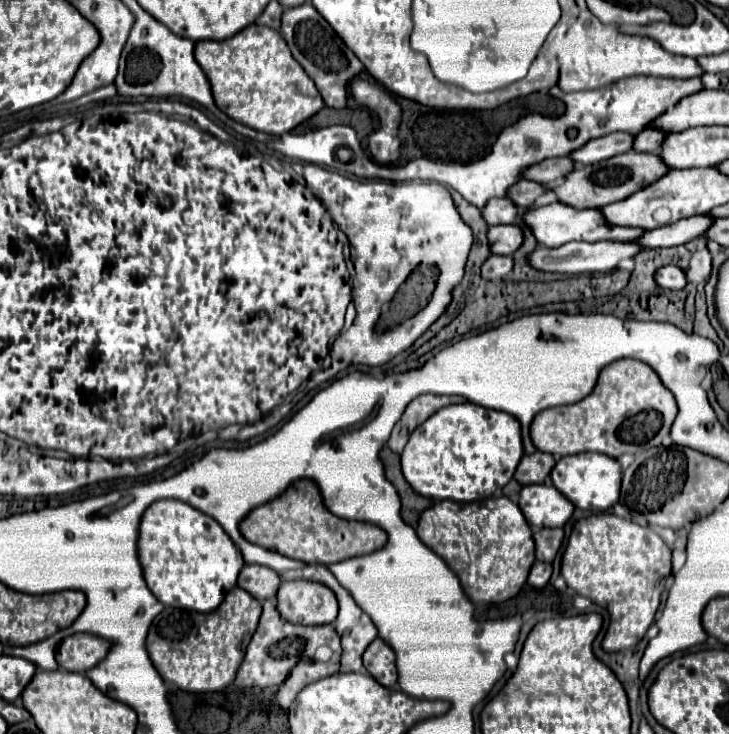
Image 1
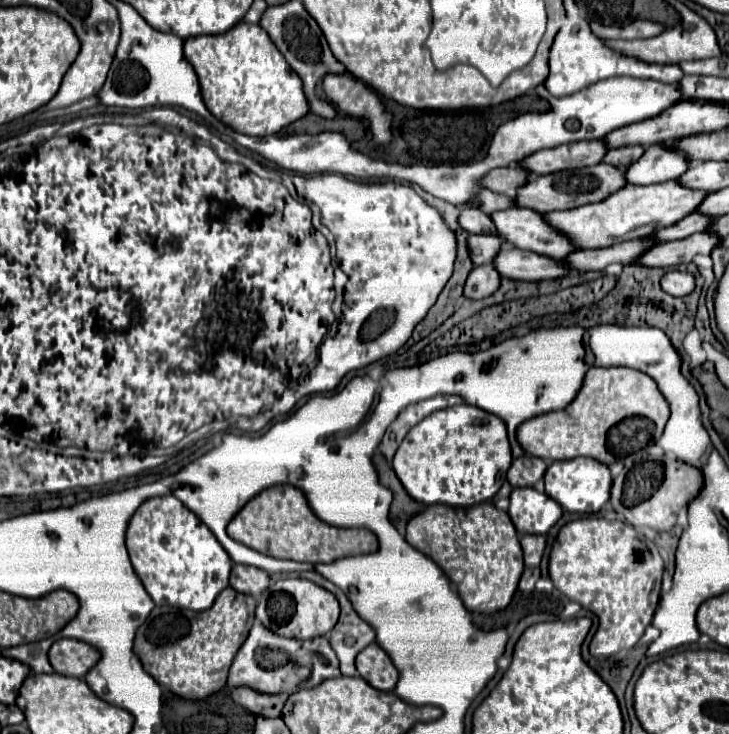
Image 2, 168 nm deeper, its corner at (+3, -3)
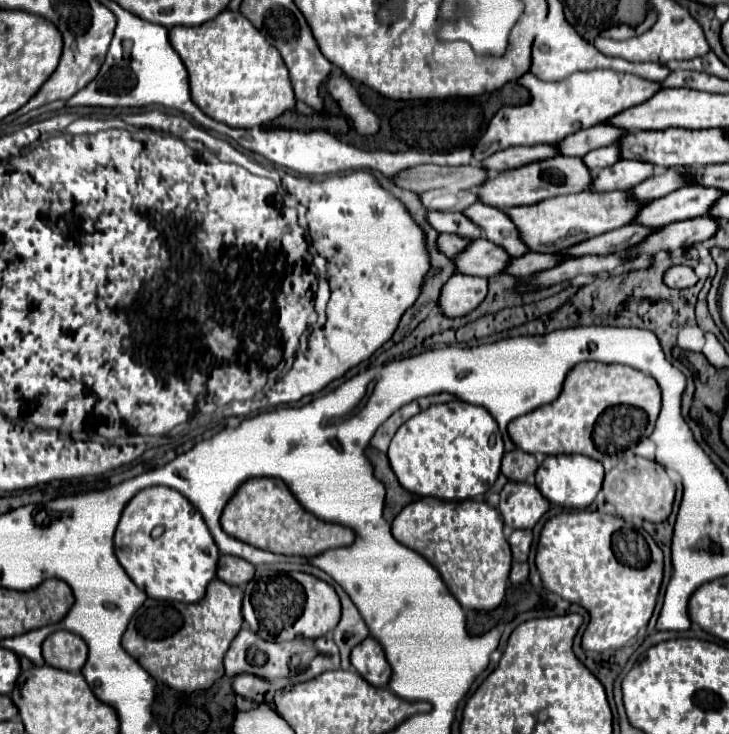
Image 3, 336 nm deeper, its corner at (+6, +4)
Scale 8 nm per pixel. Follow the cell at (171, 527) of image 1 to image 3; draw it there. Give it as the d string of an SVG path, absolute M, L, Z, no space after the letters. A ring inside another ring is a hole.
M167 486L145 488L125 506L115 532L115 554L129 578L157 600L195 602L215 578L219 548L191 502ZM161 526L163 529L158 529Z

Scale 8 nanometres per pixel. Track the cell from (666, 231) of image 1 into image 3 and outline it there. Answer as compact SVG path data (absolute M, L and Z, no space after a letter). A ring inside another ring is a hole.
M527 252L521 258L513 258L511 264L507 266L505 272L517 276L517 278L529 278L537 272L543 272L547 268L555 268L555 264L565 262L567 256L563 260L555 260L555 254L545 254L545 252Z

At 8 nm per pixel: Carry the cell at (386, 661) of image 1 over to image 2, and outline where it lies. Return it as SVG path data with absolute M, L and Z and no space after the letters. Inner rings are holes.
M376 643L368 645L364 651L358 653L356 669L378 691L394 691L398 683L398 671L392 659Z

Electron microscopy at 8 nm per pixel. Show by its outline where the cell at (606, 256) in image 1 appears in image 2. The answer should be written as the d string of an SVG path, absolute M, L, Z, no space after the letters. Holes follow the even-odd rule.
M502 247L494 257L494 267L500 273L500 277L508 277L514 281L540 281L566 275L566 271L558 267L556 259L546 259L542 255L534 255L516 247Z

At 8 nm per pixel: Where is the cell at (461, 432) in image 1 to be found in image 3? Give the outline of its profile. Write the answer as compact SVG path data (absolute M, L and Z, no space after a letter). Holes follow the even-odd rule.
M453 400L445 404L435 404L407 420L391 440L389 462L401 486L413 494L433 496L441 500L467 500L481 498L493 486L501 470L503 452L503 438L493 416L483 406Z

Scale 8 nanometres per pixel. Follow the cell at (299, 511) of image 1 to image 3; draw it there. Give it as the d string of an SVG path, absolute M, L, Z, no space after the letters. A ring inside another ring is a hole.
M277 478L247 480L225 506L221 516L221 528L233 538L239 538L241 542L247 542L255 548L287 556L313 558L325 550L339 548L343 544L351 546L355 542L355 532L351 528L323 522L311 512L307 512L291 494L287 484Z

